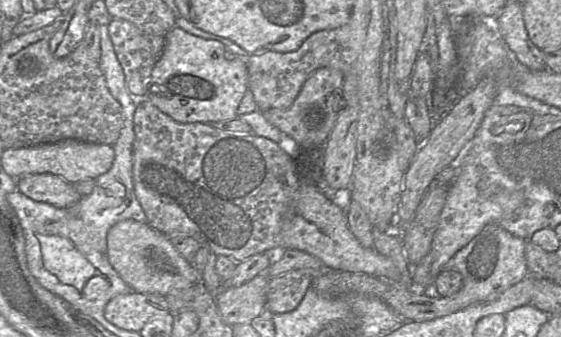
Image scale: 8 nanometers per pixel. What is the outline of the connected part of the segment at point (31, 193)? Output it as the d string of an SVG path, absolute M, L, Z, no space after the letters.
M51 173L22 175L16 178L16 187L28 198L56 208L72 206L81 198L71 183Z

